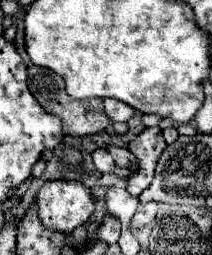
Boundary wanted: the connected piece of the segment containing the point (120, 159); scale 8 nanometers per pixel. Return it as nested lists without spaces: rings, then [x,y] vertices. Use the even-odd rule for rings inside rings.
[[[107,144],[105,148],[107,148],[107,152],[111,152],[117,166],[133,166],[133,170],[137,170],[137,160],[127,148],[117,146],[117,144]]]

